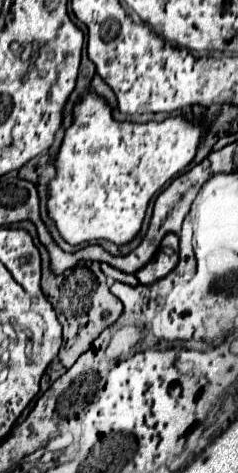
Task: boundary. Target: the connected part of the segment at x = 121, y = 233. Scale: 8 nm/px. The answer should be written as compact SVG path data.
M84 92L72 108L72 124L54 160L56 178L48 182L46 210L70 246L108 240L118 246L136 238L148 202L196 156L208 126L174 116L162 122L116 122L110 104L96 92Z

